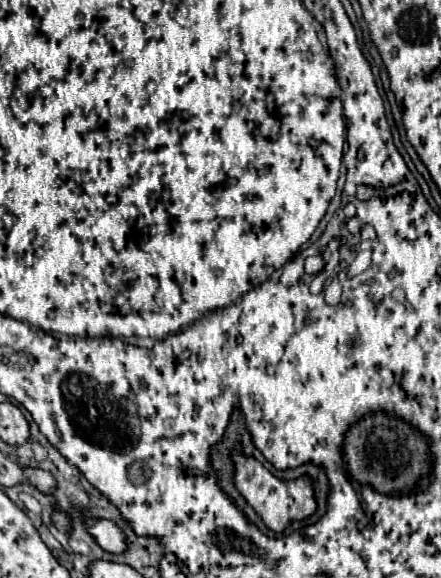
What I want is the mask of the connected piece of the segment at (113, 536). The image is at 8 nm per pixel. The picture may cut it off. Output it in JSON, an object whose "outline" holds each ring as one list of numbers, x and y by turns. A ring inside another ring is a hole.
{"outline":[[94,520,88,524,88,532,96,538,96,542,108,550,108,552,122,552,124,546,124,534,120,532,120,528,116,528,112,522,108,520]]}

